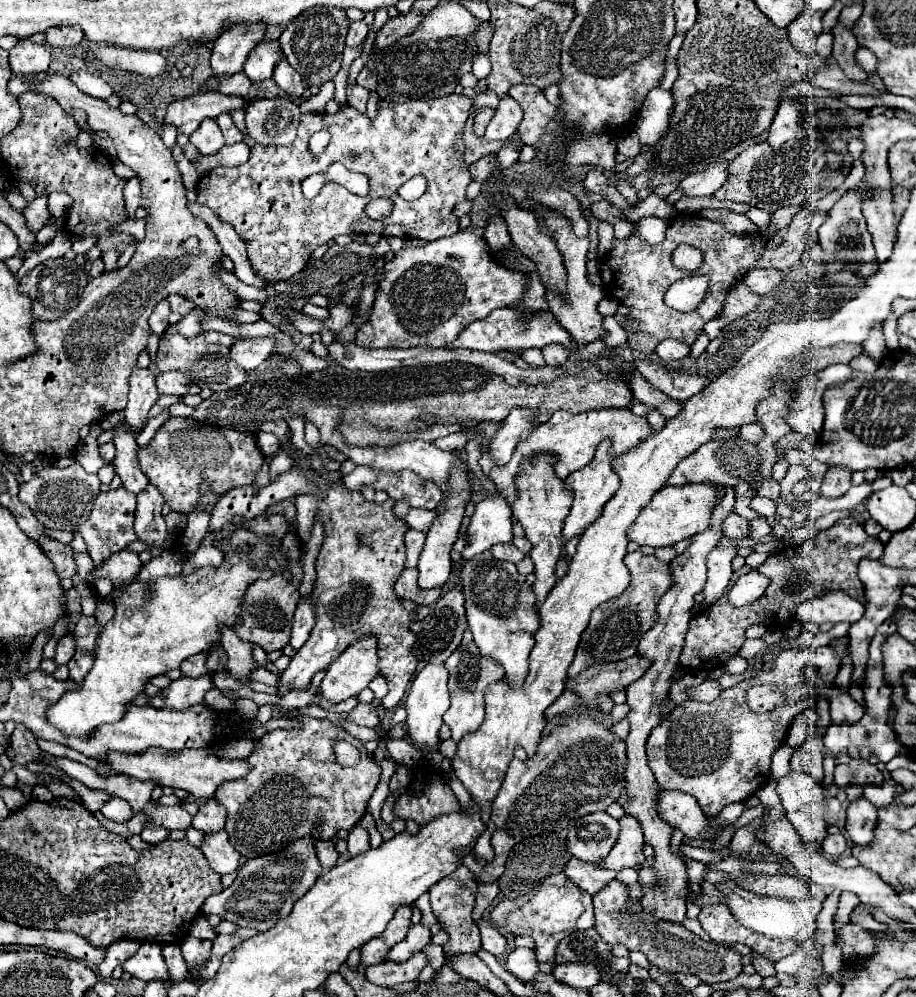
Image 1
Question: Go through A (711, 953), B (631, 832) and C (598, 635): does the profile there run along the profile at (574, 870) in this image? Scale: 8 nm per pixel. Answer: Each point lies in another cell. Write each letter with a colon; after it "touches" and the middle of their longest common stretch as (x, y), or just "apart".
A: touches (605, 886)
B: touches (605, 868)
C: apart

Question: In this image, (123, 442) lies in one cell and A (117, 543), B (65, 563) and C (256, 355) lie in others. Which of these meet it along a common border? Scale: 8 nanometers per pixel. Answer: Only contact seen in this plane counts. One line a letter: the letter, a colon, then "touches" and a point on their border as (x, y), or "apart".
A: touches (128, 491)
B: apart
C: apart

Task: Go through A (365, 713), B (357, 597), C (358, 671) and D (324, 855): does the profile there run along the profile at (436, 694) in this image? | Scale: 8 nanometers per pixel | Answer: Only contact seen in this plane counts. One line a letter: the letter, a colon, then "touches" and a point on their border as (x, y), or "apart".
A: apart
B: touches (412, 677)
C: apart
D: apart

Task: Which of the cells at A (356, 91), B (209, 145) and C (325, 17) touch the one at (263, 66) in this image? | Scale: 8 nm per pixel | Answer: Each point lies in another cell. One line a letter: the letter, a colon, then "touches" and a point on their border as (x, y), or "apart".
A: apart
B: apart
C: touches (280, 48)

